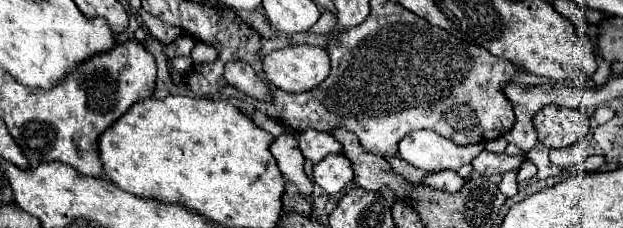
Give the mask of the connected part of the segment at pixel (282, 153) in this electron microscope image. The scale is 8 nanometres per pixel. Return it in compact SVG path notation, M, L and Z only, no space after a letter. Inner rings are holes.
M291 132L281 134L273 142L271 152L273 152L283 176L299 188L299 192L307 198L307 202L311 202L313 184L303 170L303 154L301 154L299 144L297 144L297 134L291 134Z

